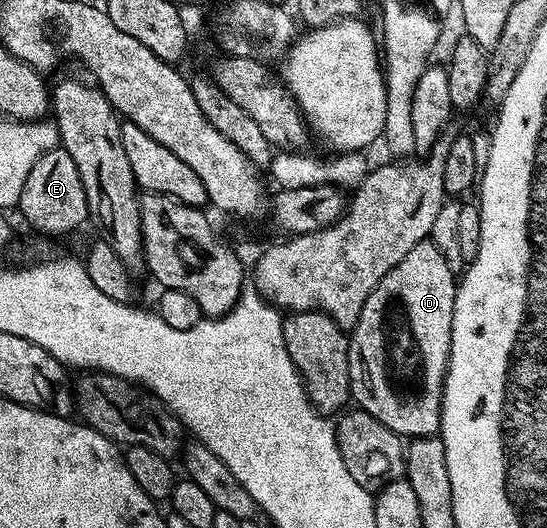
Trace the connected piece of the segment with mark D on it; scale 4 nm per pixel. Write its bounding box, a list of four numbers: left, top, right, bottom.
[347,241,457,440]

